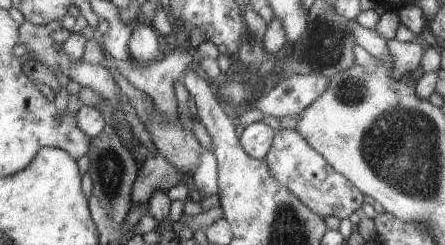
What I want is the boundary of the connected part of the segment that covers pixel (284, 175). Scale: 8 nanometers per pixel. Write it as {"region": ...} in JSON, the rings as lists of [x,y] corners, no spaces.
{"region":[[[297,129],[279,130],[266,159],[271,165],[273,176],[305,202],[313,212],[325,218],[327,216],[336,216],[343,220],[351,218],[355,212],[361,211],[367,202],[366,193],[348,176],[340,173]]]}

